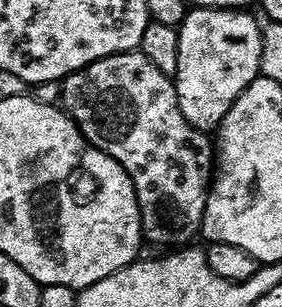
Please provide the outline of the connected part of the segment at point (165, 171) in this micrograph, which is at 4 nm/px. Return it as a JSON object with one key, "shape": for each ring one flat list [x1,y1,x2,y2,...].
{"shape":[[139,50,130,52,115,52,112,56,107,56,101,60,95,60,80,68,77,72,71,72,69,76,64,77,60,88,60,100,65,112,71,116,75,124,80,128,80,133,86,137,88,143,92,144,98,150,102,150,106,154,110,154,110,158,114,158,114,162,118,162,125,170,126,174,132,179,132,185,136,191,138,198,138,206,140,207,140,230,145,241,153,240,156,244,172,244,168,246,184,246,189,243,188,240,194,237,200,231,200,223,204,217,204,207,208,201,208,190,210,181,214,175,214,144,207,140,205,133,201,129,196,128,190,122,186,122,186,118,182,114,182,110,178,106,178,98,176,97,176,85,173,77,162,74,162,70,158,70,158,66,154,66,154,62,150,62,150,58,146,58,144,53]]}

